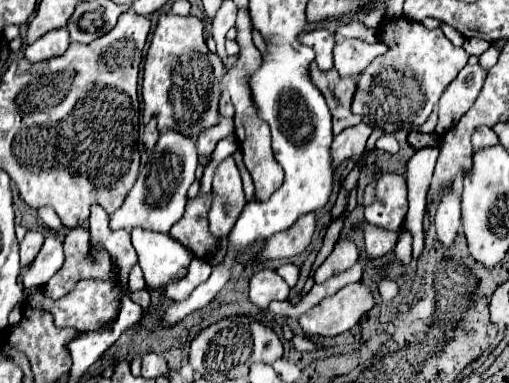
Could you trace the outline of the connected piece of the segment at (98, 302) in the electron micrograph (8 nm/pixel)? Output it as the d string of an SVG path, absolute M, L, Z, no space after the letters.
M113 267L113 277L111 281L93 281L93 279L85 279L81 283L77 283L77 287L73 291L69 291L63 299L59 301L51 301L47 297L43 297L41 289L25 289L25 301L31 307L41 307L45 311L51 311L55 317L55 325L57 327L75 327L79 331L95 331L101 323L107 323L113 319L113 315L119 313L121 309L121 283L117 279L117 269Z

